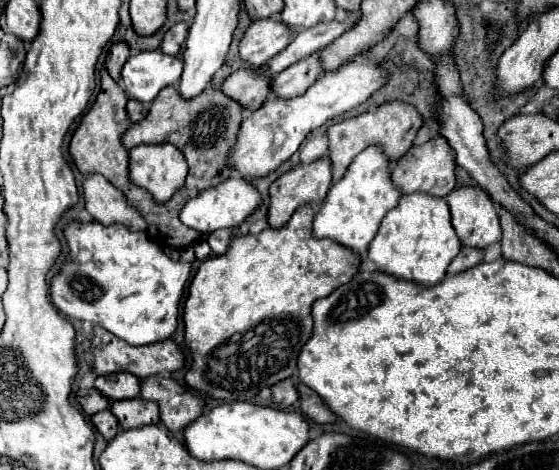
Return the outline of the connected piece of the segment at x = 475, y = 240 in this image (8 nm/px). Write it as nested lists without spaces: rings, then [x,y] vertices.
[[[461,186],[451,190],[445,196],[449,208],[451,208],[451,218],[453,218],[453,228],[461,242],[465,246],[475,246],[475,248],[487,248],[501,240],[501,228],[499,228],[499,216],[497,216],[497,206],[489,198],[487,192],[481,190],[481,186]]]

